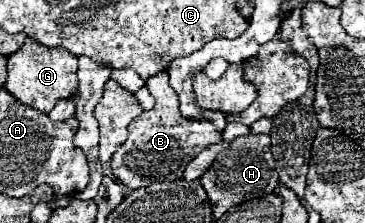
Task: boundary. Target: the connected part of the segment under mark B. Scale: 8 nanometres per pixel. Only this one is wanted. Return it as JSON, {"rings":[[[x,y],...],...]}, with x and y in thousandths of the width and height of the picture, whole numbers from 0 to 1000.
{"rings":[[[438,323],[400,359],[400,395],[422,435],[425,475],[411,498],[395,498],[378,520],[356,574],[345,637],[312,682],[301,735],[312,789],[351,843],[389,843],[411,834],[416,816],[438,807],[488,807],[510,735],[575,646],[608,628],[597,583],[570,538],[515,538],[499,529],[490,493],[488,430],[463,377],[460,323]]]}

